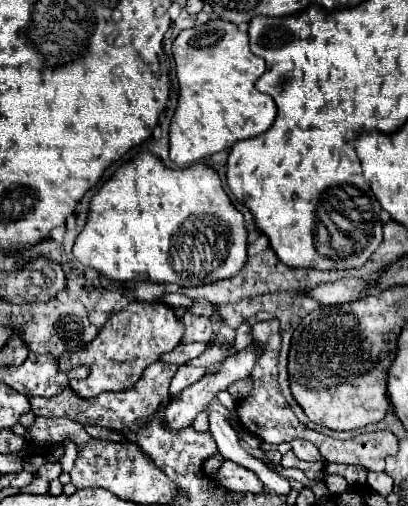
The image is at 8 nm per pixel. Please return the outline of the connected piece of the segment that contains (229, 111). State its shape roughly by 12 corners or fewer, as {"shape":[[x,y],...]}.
{"shape":[[218,19],[172,45],[176,165],[276,119],[248,35]]}

